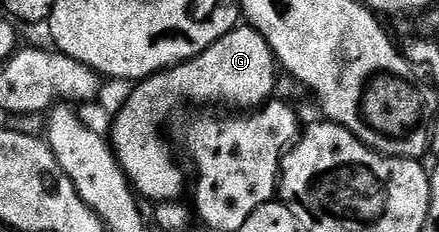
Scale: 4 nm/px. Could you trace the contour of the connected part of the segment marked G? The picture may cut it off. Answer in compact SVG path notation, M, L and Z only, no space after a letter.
M239 26L224 34L224 38L220 38L212 46L208 46L208 50L204 50L191 60L155 72L153 76L141 81L135 87L138 89L123 102L122 109L119 112L117 110L108 137L114 154L125 170L126 177L130 179L135 193L143 201L174 202L177 201L177 196L181 194L182 187L186 184L186 176L182 173L183 165L181 163L178 165L174 161L174 156L170 153L165 138L162 137L162 123L169 118L170 111L177 104L191 100L194 104L227 104L230 110L257 110L275 95L274 87L278 84L278 76L280 77L280 68L266 39L255 28Z

